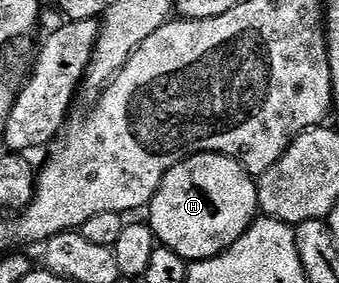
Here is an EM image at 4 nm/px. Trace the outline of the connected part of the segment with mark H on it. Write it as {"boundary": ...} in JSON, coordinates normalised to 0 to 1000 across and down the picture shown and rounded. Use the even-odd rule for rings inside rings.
{"boundary":[[[584,541],[552,569],[534,569],[484,618],[478,657],[460,675],[437,728],[437,792],[457,841],[487,876],[519,887],[549,926],[619,919],[649,905],[723,830],[764,763],[761,657],[752,629],[729,611],[693,555],[667,555],[655,541]]]}

